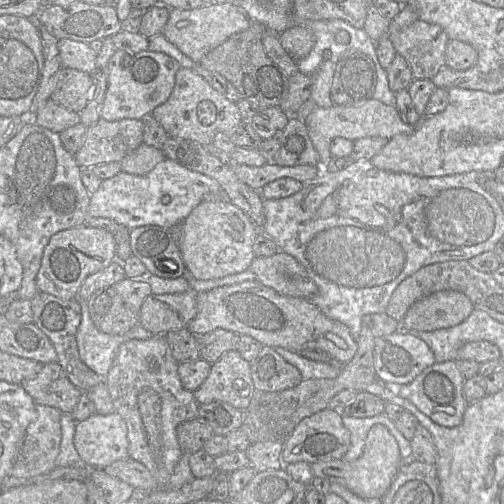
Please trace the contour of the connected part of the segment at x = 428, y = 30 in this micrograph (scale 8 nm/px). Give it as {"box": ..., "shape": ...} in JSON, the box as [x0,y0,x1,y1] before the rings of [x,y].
{"box":[386,19,449,79],"shape":[[[418,19],[386,36],[408,62],[413,79],[432,79],[445,65],[449,37],[439,25]]]}

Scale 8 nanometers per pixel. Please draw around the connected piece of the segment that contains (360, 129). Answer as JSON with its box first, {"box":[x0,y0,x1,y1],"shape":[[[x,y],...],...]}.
{"box":[305,98,416,171],"shape":[[[374,98],[358,105],[336,105],[330,107],[315,106],[305,119],[308,136],[319,155],[318,166],[321,171],[331,158],[330,143],[335,137],[343,137],[352,141],[363,137],[384,137],[390,139],[397,134],[410,134],[416,126],[405,122],[393,105],[387,105]]]}

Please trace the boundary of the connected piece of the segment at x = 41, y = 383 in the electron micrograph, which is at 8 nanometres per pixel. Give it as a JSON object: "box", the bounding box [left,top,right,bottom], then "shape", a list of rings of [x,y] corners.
{"box":[20,362,83,414],"shape":[[[57,362],[45,363],[41,370],[32,378],[28,378],[20,383],[26,392],[39,405],[51,406],[62,413],[71,414],[76,408],[83,393],[66,376],[65,372]]]}

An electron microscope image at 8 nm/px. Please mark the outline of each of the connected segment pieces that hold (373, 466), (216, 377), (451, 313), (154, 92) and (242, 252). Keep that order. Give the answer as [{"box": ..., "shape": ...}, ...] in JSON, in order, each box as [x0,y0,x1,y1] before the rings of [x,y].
[{"box":[311,425,404,499],"shape":[[[376,425],[368,433],[360,458],[350,462],[344,459],[316,462],[311,464],[311,468],[315,476],[339,483],[360,498],[382,499],[404,462],[395,437],[384,425]]]},{"box":[193,350,255,411],"shape":[[[231,350],[211,364],[209,375],[193,394],[200,405],[222,401],[246,411],[255,391],[251,364],[237,350]]]},{"box":[402,290,474,331],"shape":[[[445,290],[417,300],[402,320],[405,331],[434,331],[462,323],[474,310],[471,300],[462,292]]]},{"box":[100,50,179,121],"shape":[[[116,50],[108,63],[107,90],[100,105],[100,118],[108,121],[144,119],[169,98],[175,84],[179,63],[162,52]]]},{"box":[179,200,259,280],"shape":[[[203,200],[181,223],[179,230],[186,273],[197,280],[210,280],[247,270],[255,258],[253,243],[259,233],[252,220],[229,200]]]}]

